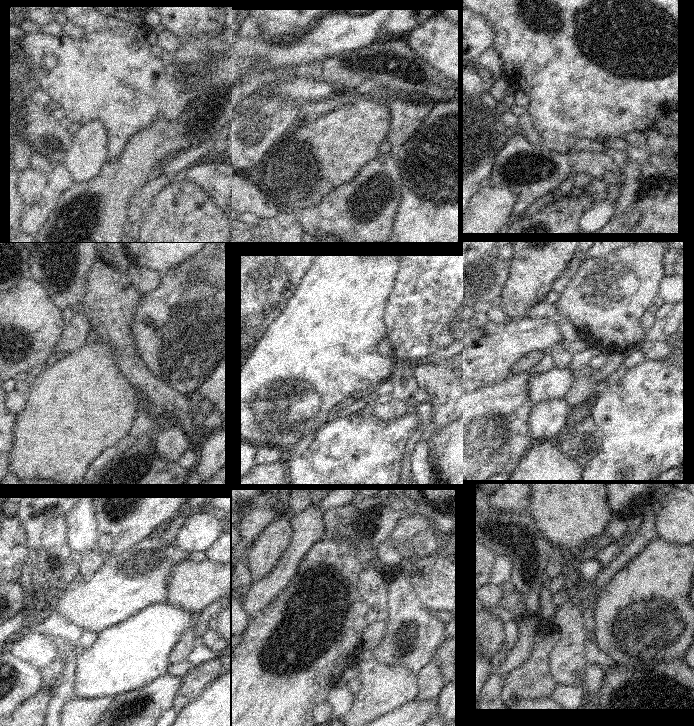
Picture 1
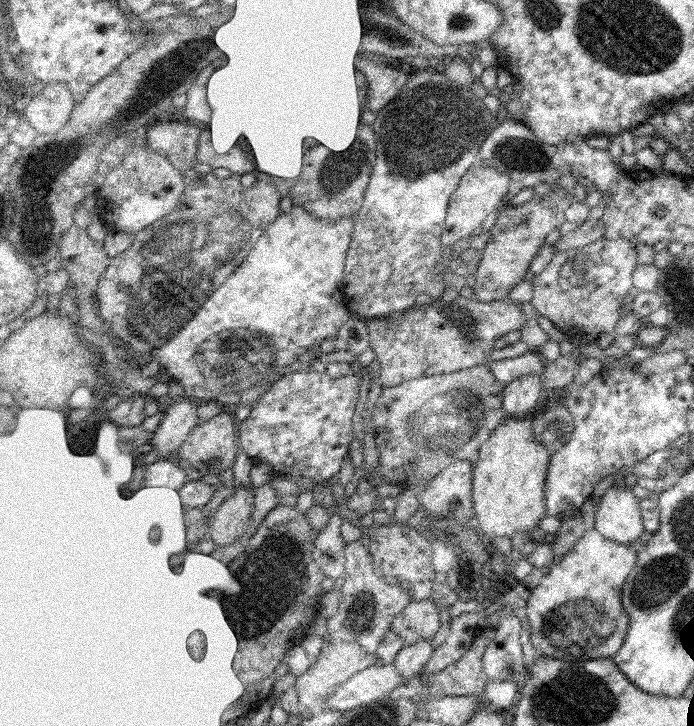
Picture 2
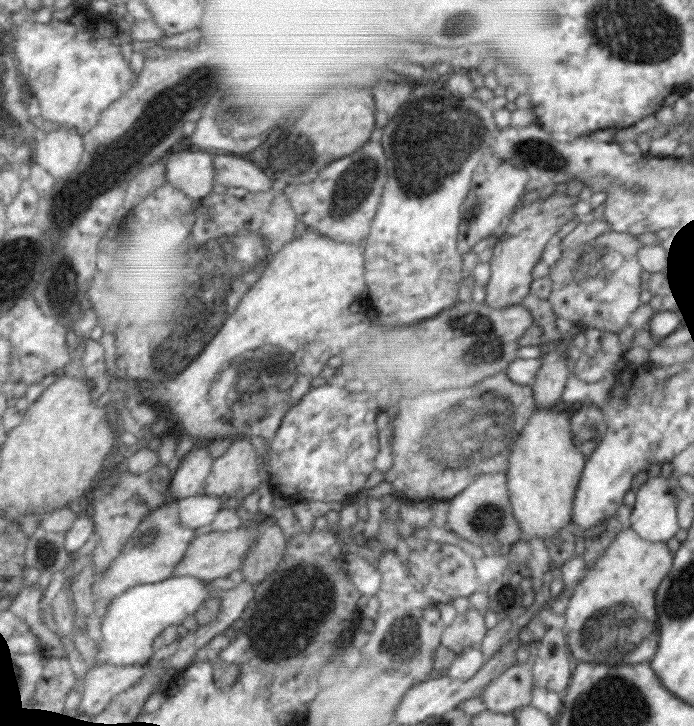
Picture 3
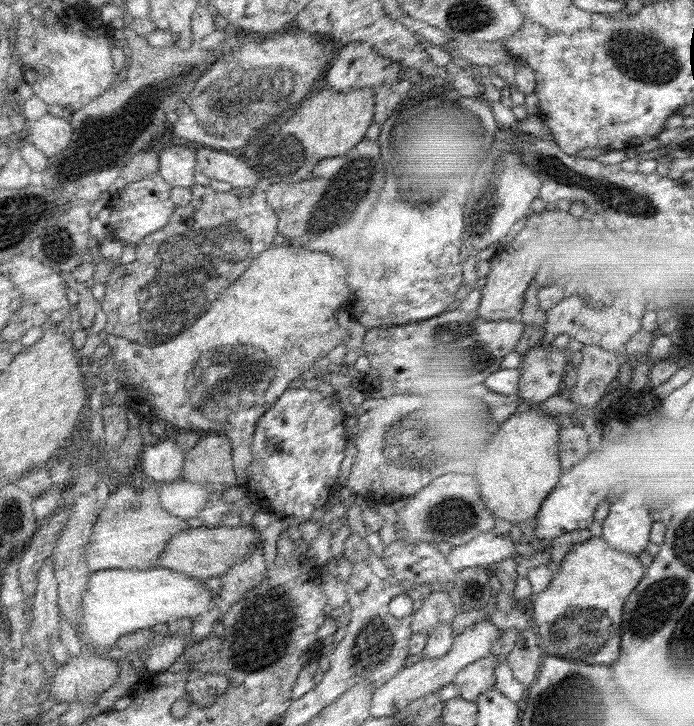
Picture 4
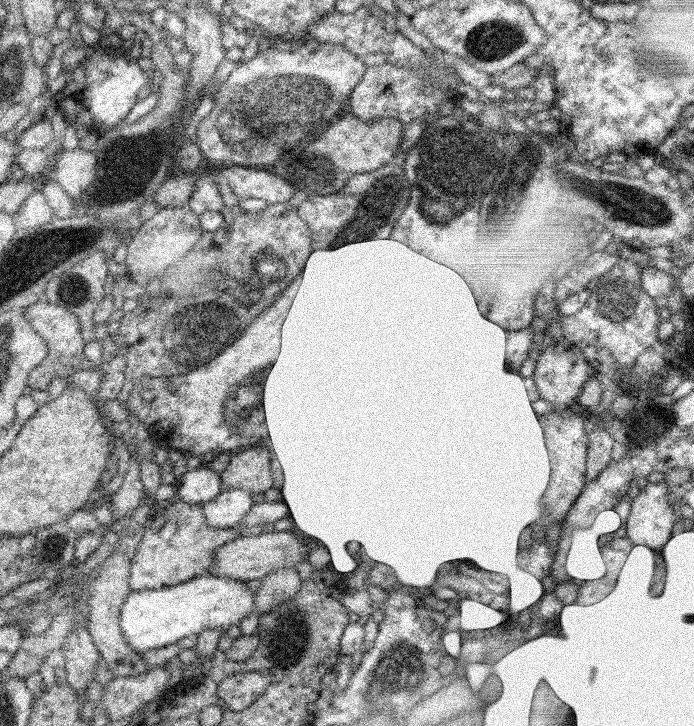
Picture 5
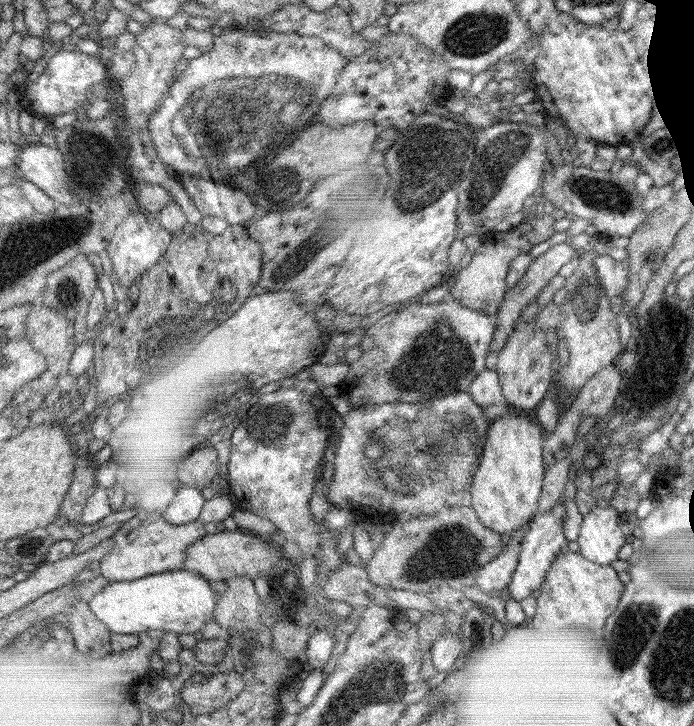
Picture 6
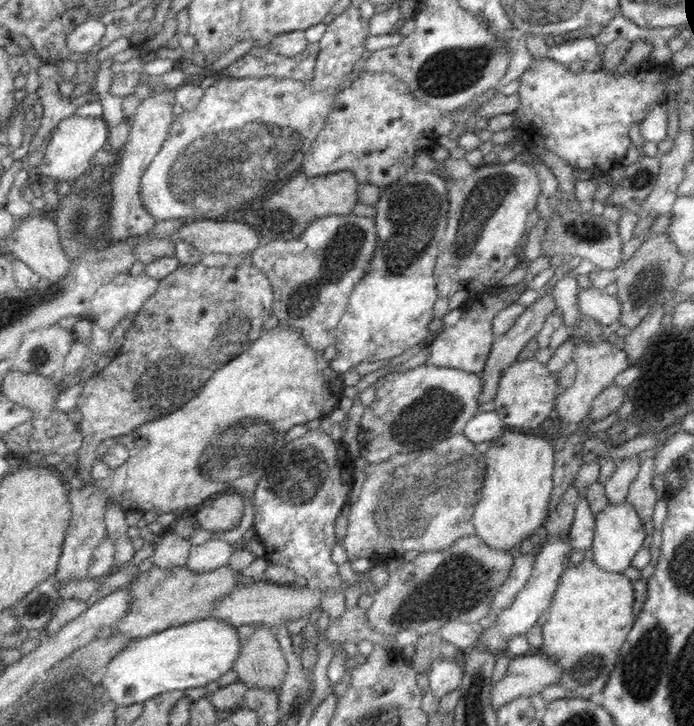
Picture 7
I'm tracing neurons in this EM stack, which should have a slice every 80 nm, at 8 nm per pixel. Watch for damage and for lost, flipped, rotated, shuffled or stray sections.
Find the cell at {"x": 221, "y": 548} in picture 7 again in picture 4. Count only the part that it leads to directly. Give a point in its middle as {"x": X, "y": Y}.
{"x": 185, "y": 499}

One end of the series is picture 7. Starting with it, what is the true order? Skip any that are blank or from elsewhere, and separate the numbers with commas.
7, 6, 5, 4, 3, 2, 1

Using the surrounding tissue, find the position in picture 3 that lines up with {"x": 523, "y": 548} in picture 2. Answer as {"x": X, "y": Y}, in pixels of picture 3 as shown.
{"x": 563, "y": 556}

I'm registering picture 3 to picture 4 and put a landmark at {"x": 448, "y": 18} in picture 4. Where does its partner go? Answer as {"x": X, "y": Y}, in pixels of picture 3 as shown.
{"x": 442, "y": 27}

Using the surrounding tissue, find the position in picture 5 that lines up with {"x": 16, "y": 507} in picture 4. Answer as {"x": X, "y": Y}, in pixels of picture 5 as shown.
{"x": 56, "y": 541}

